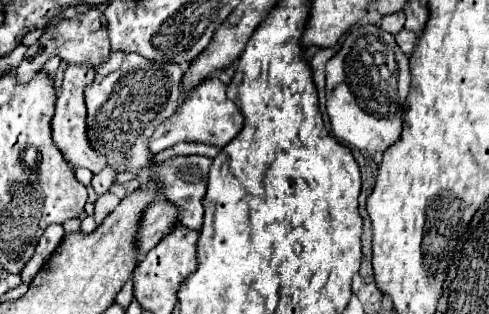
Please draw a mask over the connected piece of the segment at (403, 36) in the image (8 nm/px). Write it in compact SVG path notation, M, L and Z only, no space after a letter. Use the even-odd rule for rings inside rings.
M402 28L396 36L396 44L400 46L400 50L406 54L406 56L410 56L412 54L412 48L416 46L416 40L418 40L418 36L414 34L414 32L410 32L410 30L406 30L406 28Z

